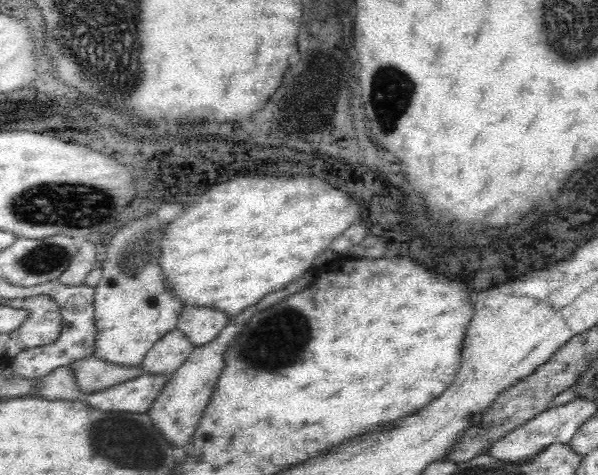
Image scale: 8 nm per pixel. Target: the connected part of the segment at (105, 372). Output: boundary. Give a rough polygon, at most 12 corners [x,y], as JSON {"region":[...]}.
{"region":[[94,355],[69,363],[84,395],[144,374]]}

